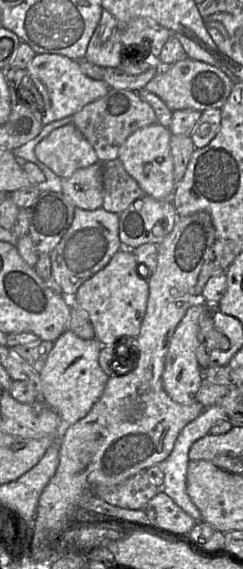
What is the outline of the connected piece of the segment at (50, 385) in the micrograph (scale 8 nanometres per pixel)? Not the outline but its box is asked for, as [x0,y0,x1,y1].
[39,329,109,426]

